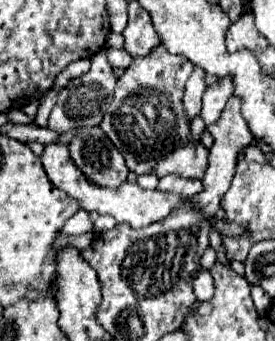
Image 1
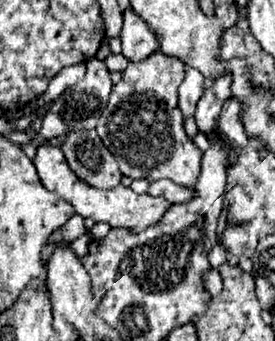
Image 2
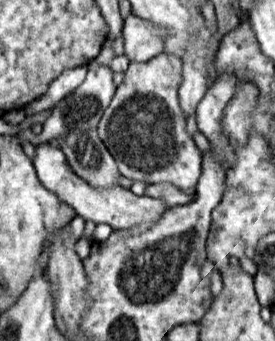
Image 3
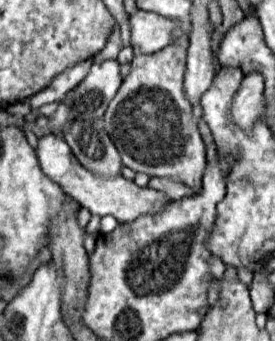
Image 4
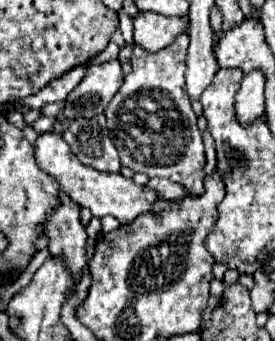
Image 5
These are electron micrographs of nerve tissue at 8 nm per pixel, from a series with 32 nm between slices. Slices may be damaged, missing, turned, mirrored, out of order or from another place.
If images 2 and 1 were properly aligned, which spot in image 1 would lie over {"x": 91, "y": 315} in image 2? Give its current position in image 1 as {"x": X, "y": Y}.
{"x": 85, "y": 320}

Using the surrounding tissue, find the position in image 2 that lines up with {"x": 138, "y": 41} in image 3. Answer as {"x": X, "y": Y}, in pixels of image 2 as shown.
{"x": 137, "y": 39}

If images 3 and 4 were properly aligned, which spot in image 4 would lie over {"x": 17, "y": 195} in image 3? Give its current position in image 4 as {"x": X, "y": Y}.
{"x": 22, "y": 188}

